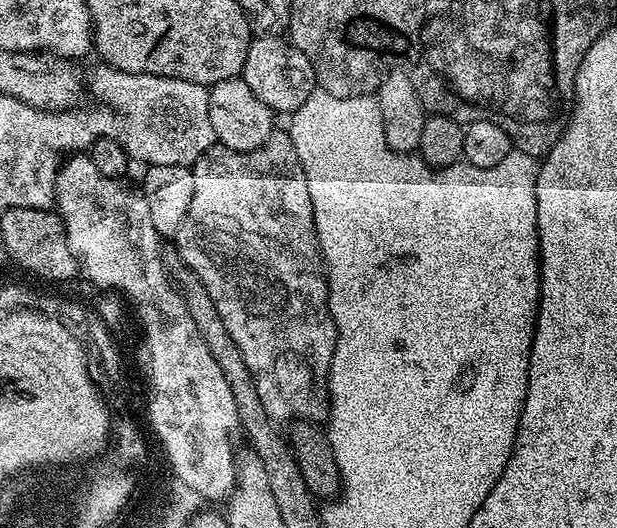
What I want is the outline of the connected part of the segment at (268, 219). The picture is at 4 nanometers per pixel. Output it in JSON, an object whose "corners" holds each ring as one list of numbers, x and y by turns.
{"corners":[[273,130,268,135,266,142,258,150,253,152,239,152,223,146,213,146,196,159,191,165,194,174,194,198,190,198,190,210,182,222,182,226,176,231,174,247,184,260,184,265,206,286,206,294,210,294,210,302,218,310,222,323,226,325,226,331,230,338,234,338,234,346,242,354,242,362,250,370,254,378,254,386,258,386,258,398,262,398,262,406,266,406,266,414,273,422,288,420,295,422,307,420,309,422,324,422,328,418,328,371,334,358,336,349,336,327,332,321,332,315,328,309,328,273,324,266,324,258,320,254,320,243,316,237,314,226,314,206,310,202,310,186,306,186,306,174,300,165,298,154,294,150,294,142,287,131]]}

